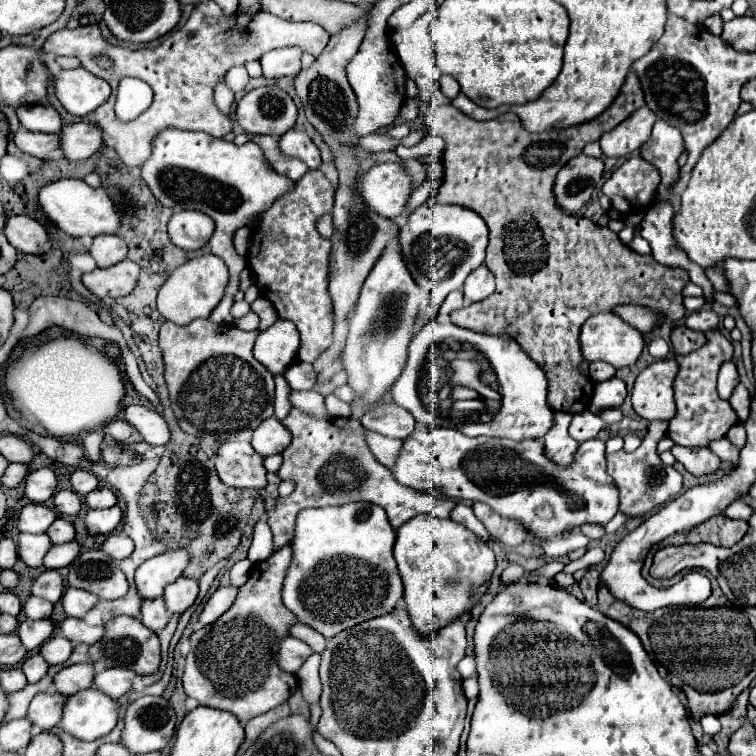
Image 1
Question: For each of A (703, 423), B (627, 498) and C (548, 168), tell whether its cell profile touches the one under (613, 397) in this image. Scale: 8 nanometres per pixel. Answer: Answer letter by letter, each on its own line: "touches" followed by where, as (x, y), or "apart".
A: apart
B: apart
C: touches (592, 395)

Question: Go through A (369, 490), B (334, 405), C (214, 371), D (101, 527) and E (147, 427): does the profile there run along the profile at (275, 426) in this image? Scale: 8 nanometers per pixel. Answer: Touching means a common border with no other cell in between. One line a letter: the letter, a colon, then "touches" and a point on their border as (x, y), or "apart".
A: touches (289, 433)
B: apart
C: touches (262, 421)
D: apart
E: apart

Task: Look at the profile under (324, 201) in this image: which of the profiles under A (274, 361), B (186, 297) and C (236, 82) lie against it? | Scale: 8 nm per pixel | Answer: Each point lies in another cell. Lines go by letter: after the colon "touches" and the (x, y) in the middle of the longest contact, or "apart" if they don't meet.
A: touches (297, 331)
B: apart
C: apart

